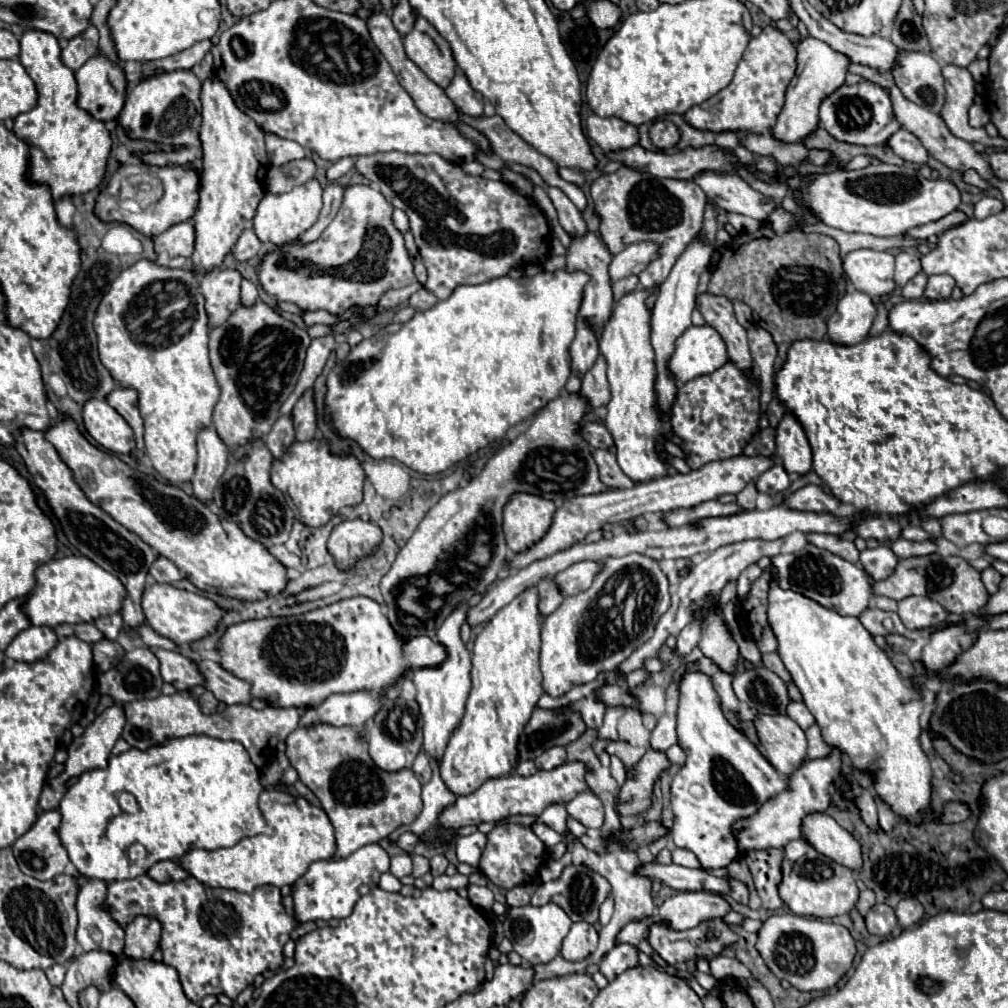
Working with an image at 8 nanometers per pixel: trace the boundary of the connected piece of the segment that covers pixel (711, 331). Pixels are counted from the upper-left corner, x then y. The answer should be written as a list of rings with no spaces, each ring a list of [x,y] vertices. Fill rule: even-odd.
[[[709,324],[691,326],[677,340],[669,368],[677,382],[689,382],[695,376],[713,374],[729,362],[723,336]]]

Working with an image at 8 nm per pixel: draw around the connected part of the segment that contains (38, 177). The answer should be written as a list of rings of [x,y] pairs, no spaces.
[[[29,30],[21,38],[19,60],[37,86],[37,106],[15,118],[13,132],[29,146],[27,178],[35,184],[47,186],[53,200],[63,196],[85,194],[93,190],[101,180],[111,150],[111,138],[105,124],[93,120],[85,110],[77,108],[77,82],[73,70],[65,68],[59,58],[59,42],[53,34],[41,30]]]

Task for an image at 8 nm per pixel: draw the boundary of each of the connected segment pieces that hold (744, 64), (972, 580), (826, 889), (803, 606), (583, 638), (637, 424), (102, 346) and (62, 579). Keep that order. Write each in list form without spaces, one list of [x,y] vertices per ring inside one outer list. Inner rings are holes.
[[[765,26],[759,36],[751,38],[737,70],[733,82],[723,88],[717,96],[707,100],[703,106],[693,106],[685,112],[685,122],[697,130],[709,132],[735,132],[739,140],[749,134],[765,134],[773,128],[783,102],[789,80],[797,70],[797,52],[793,52],[793,42],[775,26]],[[717,104],[717,116],[715,116]]]
[[[929,554],[929,556],[899,560],[895,572],[885,580],[875,582],[873,586],[875,586],[875,594],[887,596],[893,600],[903,600],[907,596],[929,596],[931,600],[939,602],[949,614],[959,614],[959,616],[977,614],[989,598],[979,572],[971,568],[969,562],[961,556],[943,558],[939,554]]]
[[[797,838],[785,846],[779,896],[791,908],[791,912],[799,916],[833,918],[853,910],[859,898],[859,890],[855,886],[855,876],[853,872],[849,872],[849,868],[819,854],[805,838]]]
[[[767,556],[761,558],[757,566],[773,576],[769,582],[767,620],[779,642],[777,652],[785,668],[789,670],[795,686],[803,694],[805,706],[815,716],[815,722],[821,728],[825,742],[843,750],[851,758],[853,768],[875,770],[875,790],[879,798],[883,798],[895,810],[895,814],[911,822],[919,822],[923,812],[927,812],[931,798],[931,766],[919,744],[919,714],[925,704],[935,700],[935,694],[929,690],[917,692],[915,688],[907,686],[891,664],[885,650],[875,644],[871,632],[861,624],[859,618],[841,616],[799,592],[783,590],[777,580],[777,570]]]
[[[629,554],[623,558],[609,558],[603,562],[603,570],[595,576],[593,586],[587,592],[581,592],[577,596],[567,596],[563,604],[549,614],[543,620],[541,630],[541,672],[543,672],[543,690],[559,698],[567,694],[573,686],[581,686],[587,682],[593,682],[601,672],[615,670],[617,664],[621,664],[639,644],[649,640],[653,634],[653,628],[669,606],[669,586],[665,574],[659,570],[657,562],[643,554]],[[643,570],[643,576],[647,580],[643,602],[649,606],[647,616],[647,628],[639,634],[633,632],[633,628],[625,628],[623,616],[619,616],[619,608],[613,604],[613,600],[603,600],[607,582],[619,574],[619,572],[635,572]]]
[[[637,288],[617,300],[611,318],[603,324],[599,336],[599,348],[607,360],[607,378],[611,388],[605,424],[615,438],[617,462],[633,482],[647,482],[667,476],[667,466],[655,452],[657,446],[661,446],[663,428],[659,412],[655,410],[653,390],[655,364],[651,346],[651,308],[647,306],[651,294],[651,288]]]
[[[139,260],[113,280],[93,320],[101,362],[117,386],[133,388],[139,394],[139,410],[145,420],[145,452],[161,478],[175,486],[191,480],[197,464],[197,434],[213,424],[211,414],[219,400],[207,354],[207,322],[197,276],[191,270],[161,268],[149,260]],[[171,280],[187,286],[187,308],[167,314],[169,308],[161,308],[155,298],[145,296],[143,308],[137,308],[141,294],[153,282],[165,284]]]
[[[67,556],[51,560],[37,568],[37,584],[21,604],[21,610],[27,614],[33,626],[55,628],[59,624],[77,624],[93,622],[99,616],[111,616],[121,610],[121,600],[125,596],[123,584],[117,576],[105,572],[101,566],[93,564],[85,556]]]

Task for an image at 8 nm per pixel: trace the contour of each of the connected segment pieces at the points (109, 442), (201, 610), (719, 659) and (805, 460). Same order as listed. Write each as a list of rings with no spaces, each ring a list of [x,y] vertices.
[[[87,400],[83,406],[83,424],[91,438],[105,450],[129,454],[133,446],[133,430],[105,400]]]
[[[153,584],[153,586],[145,588],[143,596],[141,596],[141,608],[143,608],[147,624],[157,634],[173,640],[175,644],[191,644],[191,642],[215,632],[215,628],[223,616],[223,610],[213,600],[187,592],[187,590],[179,590],[169,584]]]
[[[709,608],[695,612],[695,618],[703,618],[703,638],[699,642],[703,654],[709,656],[721,670],[735,672],[735,664],[739,662],[739,648],[733,642],[723,618],[709,614]]]
[[[785,414],[785,418],[779,422],[775,456],[781,458],[783,468],[789,474],[803,476],[813,468],[813,454],[811,454],[809,440],[801,424],[791,414]]]

